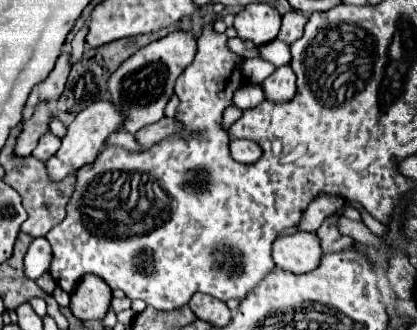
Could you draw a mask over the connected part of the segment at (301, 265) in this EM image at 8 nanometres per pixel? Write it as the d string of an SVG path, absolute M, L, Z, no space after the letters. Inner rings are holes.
M294 232L276 238L272 246L272 256L276 266L294 274L312 272L322 258L320 242L312 232Z

